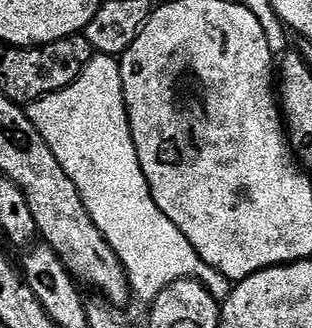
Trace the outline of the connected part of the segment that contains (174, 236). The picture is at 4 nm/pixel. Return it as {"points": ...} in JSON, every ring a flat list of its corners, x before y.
{"points":[[95,54,92,62,84,66,84,74,72,82,72,86,64,86,64,90,56,90,52,94,33,100,25,105,26,116,40,130,40,138,48,142,48,150,56,154,56,162,64,166,64,174,72,178,76,190,80,190,80,198,92,214,92,222,104,234,108,246,116,250,116,258,124,266,128,274,130,291,143,302,154,300,172,282,177,280,199,280,200,283,212,294,212,298,223,301,228,298,232,281,220,270,208,266,196,254,192,242,180,234,180,230,169,218,156,206,156,202,150,193,148,182,144,178,144,170,140,166,140,158,136,154,136,146,130,129,130,111,126,108,126,95,122,89,122,66,113,56,99,56]]}

